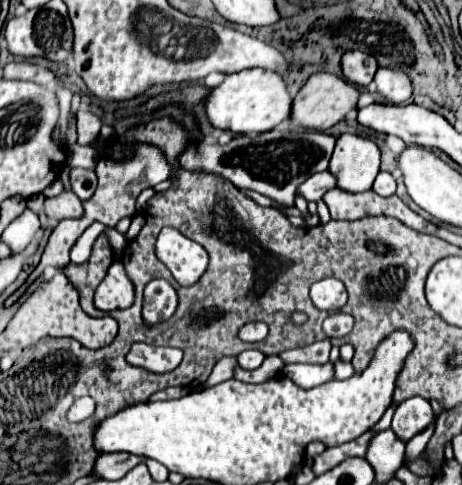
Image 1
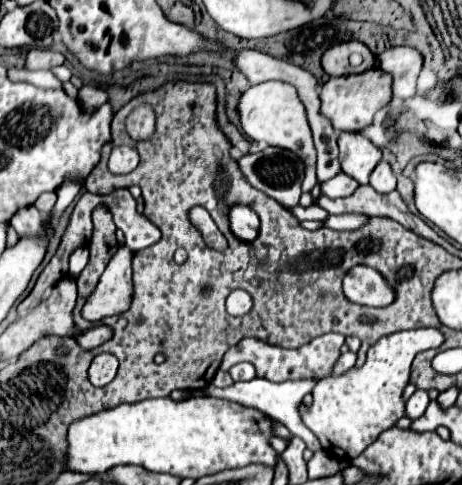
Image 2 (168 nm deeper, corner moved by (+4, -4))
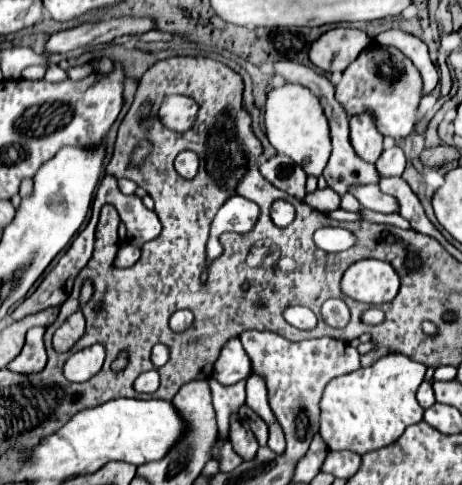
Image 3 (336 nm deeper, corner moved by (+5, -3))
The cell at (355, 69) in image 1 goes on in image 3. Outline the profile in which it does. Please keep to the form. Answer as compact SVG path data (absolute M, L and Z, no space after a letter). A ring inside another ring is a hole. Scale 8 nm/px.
M336 27L310 45L310 61L326 73L344 71L368 43L370 37L364 31Z

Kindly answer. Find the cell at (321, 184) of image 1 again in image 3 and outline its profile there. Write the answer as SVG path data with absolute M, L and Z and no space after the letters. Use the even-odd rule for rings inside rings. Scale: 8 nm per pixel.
M358 185L358 187L350 187L350 193L362 203L362 207L370 209L370 211L378 211L378 213L400 213L398 211L398 199L394 199L392 195L386 195L380 191L378 185Z

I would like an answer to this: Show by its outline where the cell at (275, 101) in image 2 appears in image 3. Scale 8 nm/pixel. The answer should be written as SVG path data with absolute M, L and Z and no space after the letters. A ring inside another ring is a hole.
M294 83L272 89L266 101L264 125L270 143L278 153L294 159L306 171L306 175L322 175L330 159L330 125L326 123L326 115L316 95Z

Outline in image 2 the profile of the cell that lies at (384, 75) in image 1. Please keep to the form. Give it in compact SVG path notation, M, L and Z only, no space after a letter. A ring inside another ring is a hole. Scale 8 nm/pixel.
M399 46L389 48L377 56L377 66L381 72L391 76L391 94L393 98L407 100L415 96L415 82L421 72L423 58L415 48Z

